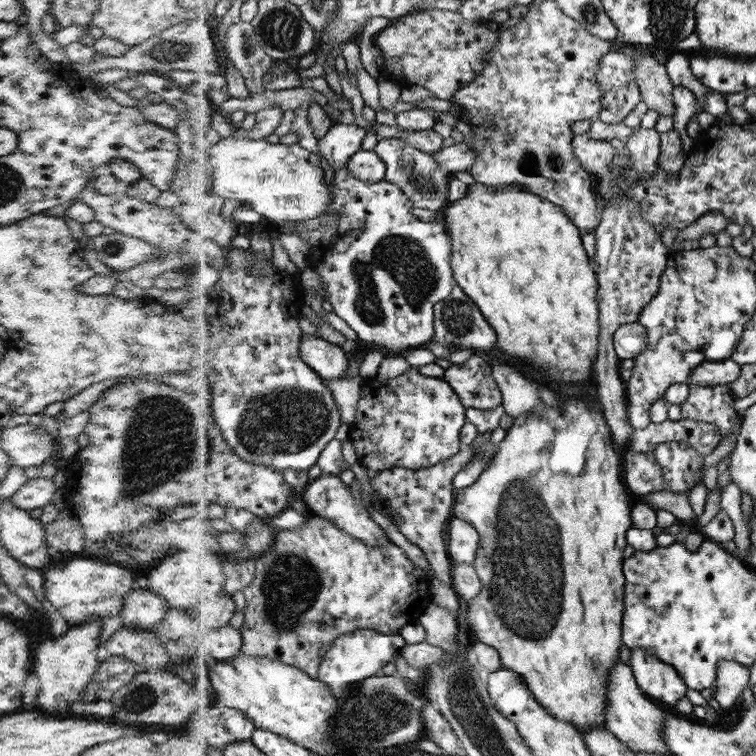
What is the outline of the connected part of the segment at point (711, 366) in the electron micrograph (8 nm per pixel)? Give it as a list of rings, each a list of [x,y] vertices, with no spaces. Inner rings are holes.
[[[731,359],[706,362],[699,364],[692,373],[688,384],[712,387],[722,384],[731,384],[739,379],[741,365]]]

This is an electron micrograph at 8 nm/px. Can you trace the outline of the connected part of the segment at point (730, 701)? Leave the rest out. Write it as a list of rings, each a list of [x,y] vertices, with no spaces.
[[[720,660],[716,674],[715,699],[722,709],[731,708],[750,680],[750,668],[734,660]]]

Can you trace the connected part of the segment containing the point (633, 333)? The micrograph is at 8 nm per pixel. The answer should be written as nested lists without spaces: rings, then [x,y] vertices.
[[[639,322],[624,324],[613,334],[613,345],[620,361],[634,359],[646,349],[646,329]]]

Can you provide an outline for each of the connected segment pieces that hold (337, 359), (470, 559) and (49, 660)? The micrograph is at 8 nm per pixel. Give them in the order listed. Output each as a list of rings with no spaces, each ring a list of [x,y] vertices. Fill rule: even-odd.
[[[310,333],[304,335],[301,352],[303,360],[311,364],[324,380],[344,378],[352,360],[352,355],[341,346]]]
[[[452,517],[445,532],[447,551],[452,562],[473,564],[479,547],[478,531],[468,522]]]
[[[90,617],[79,625],[71,625],[57,639],[44,640],[32,655],[32,672],[38,676],[40,690],[37,701],[42,708],[46,708],[50,716],[66,716],[69,703],[81,700],[84,687],[93,679],[98,669],[96,653],[101,643],[101,619]]]

